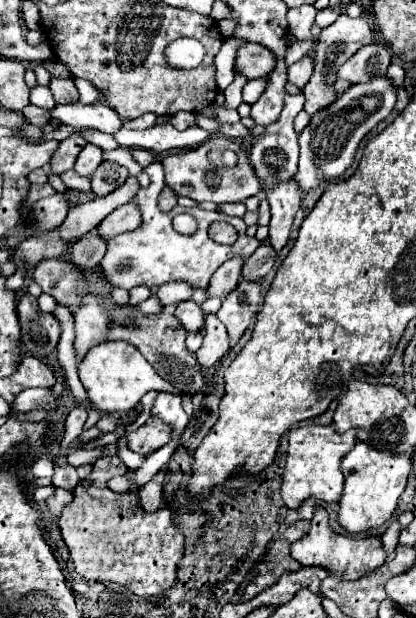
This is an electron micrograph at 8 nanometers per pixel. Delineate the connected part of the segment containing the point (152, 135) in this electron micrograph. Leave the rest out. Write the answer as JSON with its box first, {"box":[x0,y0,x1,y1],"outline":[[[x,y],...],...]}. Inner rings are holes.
{"box":[115,122,211,154],"outline":[[[167,122],[167,124],[151,126],[147,130],[127,130],[127,128],[123,128],[121,132],[115,134],[115,140],[120,146],[139,146],[139,148],[160,154],[164,151],[173,150],[173,148],[199,146],[209,136],[211,134],[207,130],[203,130],[201,126],[191,126],[183,132],[179,132]]]}

